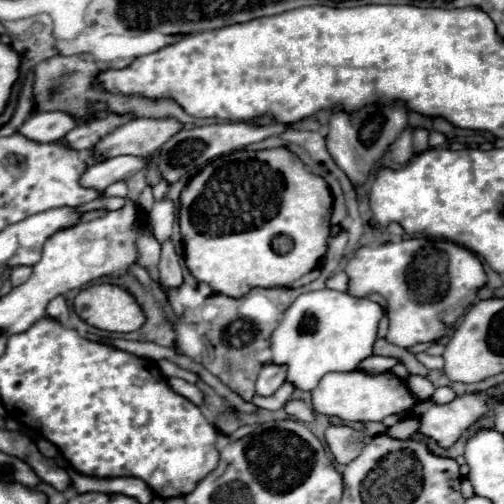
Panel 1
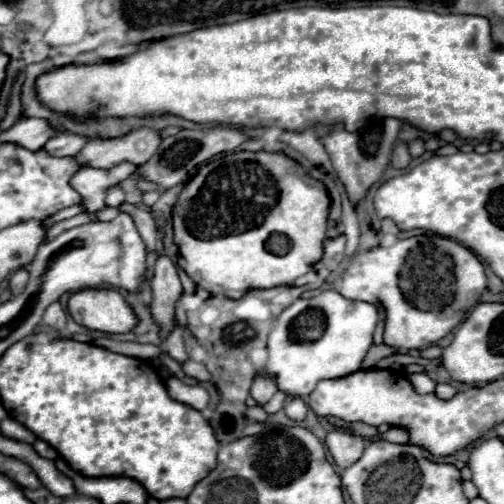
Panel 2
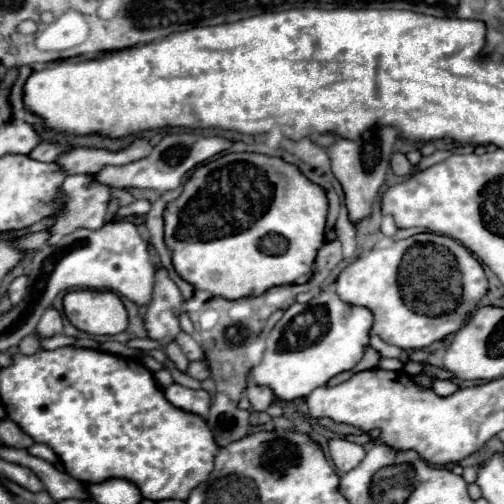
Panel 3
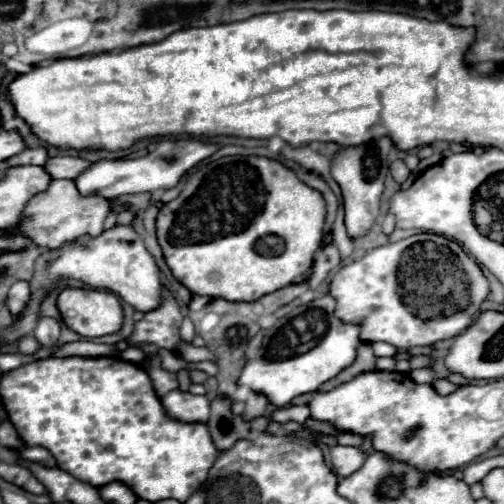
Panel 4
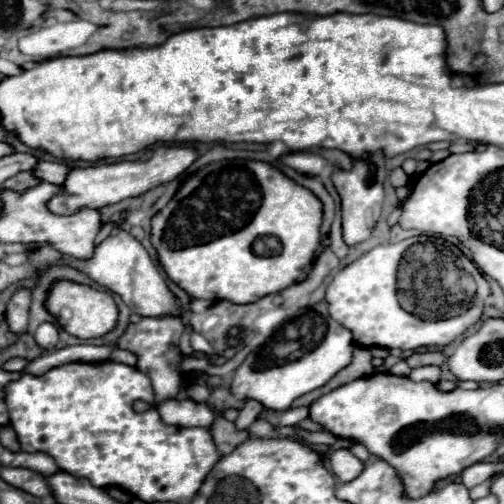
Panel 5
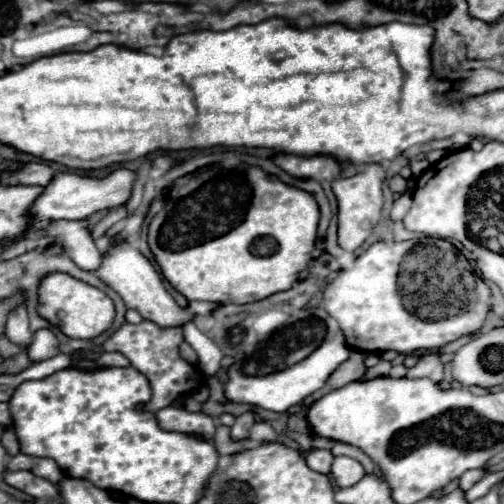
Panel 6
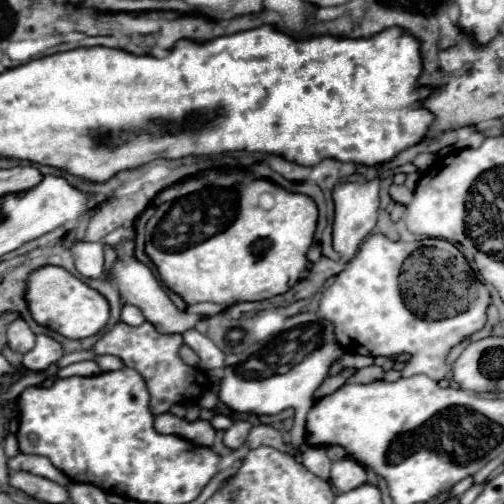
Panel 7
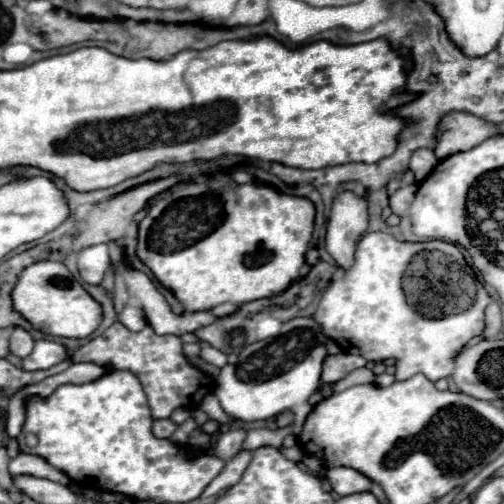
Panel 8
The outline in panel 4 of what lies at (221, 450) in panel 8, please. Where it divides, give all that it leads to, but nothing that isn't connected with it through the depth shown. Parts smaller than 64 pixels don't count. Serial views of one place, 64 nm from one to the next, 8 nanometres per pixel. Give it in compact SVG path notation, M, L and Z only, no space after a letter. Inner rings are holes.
M250 392L248 398L246 398L246 410L244 410L244 416L248 420L256 418L256 416L262 416L268 408L268 398L266 394L260 394L260 392Z

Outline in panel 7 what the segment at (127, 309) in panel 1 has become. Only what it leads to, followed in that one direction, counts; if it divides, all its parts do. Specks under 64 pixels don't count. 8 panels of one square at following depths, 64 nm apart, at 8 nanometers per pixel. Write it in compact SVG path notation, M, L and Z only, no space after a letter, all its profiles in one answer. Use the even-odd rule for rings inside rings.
M44 266L32 272L32 276L28 278L26 298L34 320L42 326L48 326L50 330L56 330L66 338L94 336L106 326L110 318L108 300L98 290L90 288L80 278L72 276L60 266Z

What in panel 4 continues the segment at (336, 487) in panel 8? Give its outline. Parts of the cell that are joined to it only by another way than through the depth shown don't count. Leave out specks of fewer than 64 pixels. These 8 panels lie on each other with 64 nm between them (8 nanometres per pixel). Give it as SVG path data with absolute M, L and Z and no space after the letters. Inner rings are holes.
M336 444L330 448L330 460L338 476L350 476L356 468L360 468L360 464L364 464L366 454L360 448Z

